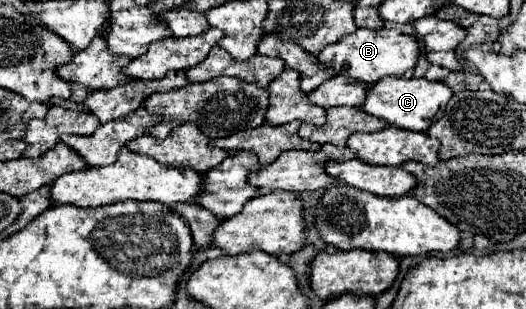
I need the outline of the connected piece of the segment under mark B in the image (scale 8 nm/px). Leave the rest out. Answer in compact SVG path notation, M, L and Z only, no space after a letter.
M356 29L354 33L342 37L340 41L328 45L326 49L322 49L322 53L316 57L320 65L324 67L332 67L336 75L344 75L362 83L376 83L378 79L386 77L386 75L394 75L394 77L402 77L408 69L412 69L418 61L420 55L420 45L414 37L410 35L402 35L394 29Z

